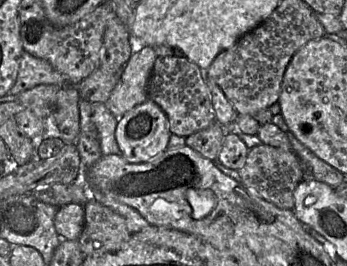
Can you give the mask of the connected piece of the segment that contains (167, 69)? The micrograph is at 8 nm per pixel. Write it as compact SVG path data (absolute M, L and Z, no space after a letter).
M184 56L157 57L148 82L148 99L166 114L171 134L188 137L215 123L207 77Z

